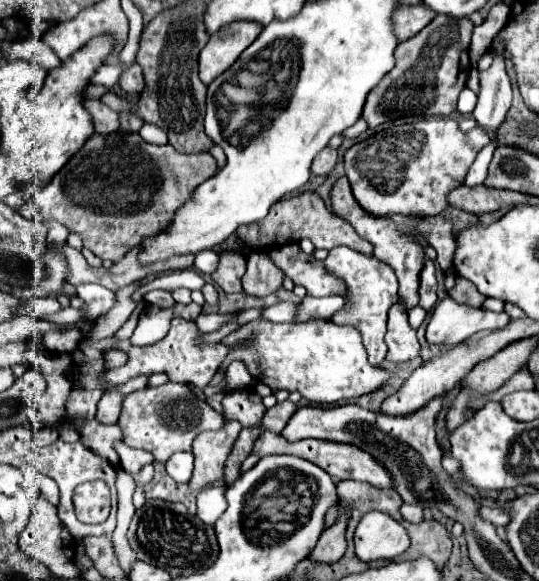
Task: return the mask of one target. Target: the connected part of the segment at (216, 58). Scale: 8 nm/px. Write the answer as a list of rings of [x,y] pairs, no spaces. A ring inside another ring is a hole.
[[[234,21],[224,25],[200,51],[200,79],[210,85],[210,81],[222,75],[238,59],[238,53],[242,53],[260,31],[262,25],[254,21]]]

